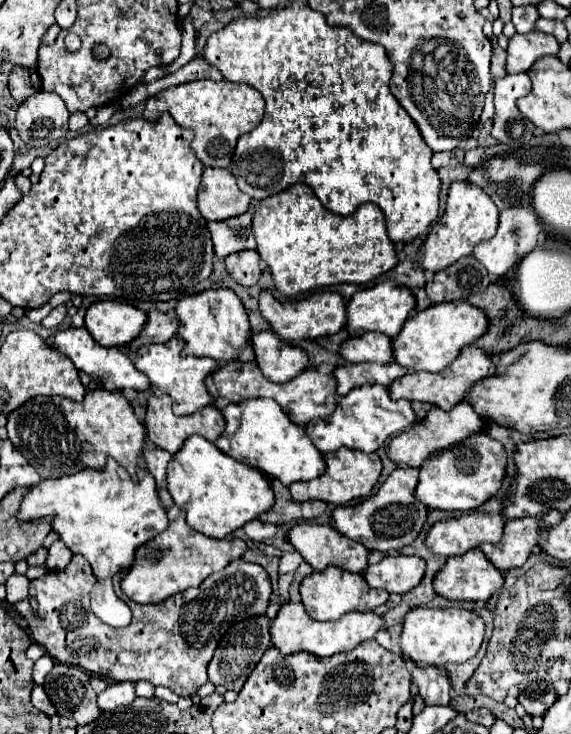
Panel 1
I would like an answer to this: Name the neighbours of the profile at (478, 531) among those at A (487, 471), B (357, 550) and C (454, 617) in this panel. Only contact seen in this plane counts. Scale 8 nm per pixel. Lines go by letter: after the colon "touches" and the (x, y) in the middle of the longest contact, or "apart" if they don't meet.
A: touches (468, 511)
B: apart
C: apart

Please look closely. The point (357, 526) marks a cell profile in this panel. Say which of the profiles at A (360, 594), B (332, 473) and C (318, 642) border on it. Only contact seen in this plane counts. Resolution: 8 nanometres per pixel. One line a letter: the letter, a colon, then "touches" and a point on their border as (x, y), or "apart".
A: apart
B: touches (353, 502)
C: apart

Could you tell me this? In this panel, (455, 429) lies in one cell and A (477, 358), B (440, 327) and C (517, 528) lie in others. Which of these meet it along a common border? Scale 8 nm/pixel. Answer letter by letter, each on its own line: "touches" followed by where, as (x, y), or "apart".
A: touches (448, 410)
B: apart
C: apart

